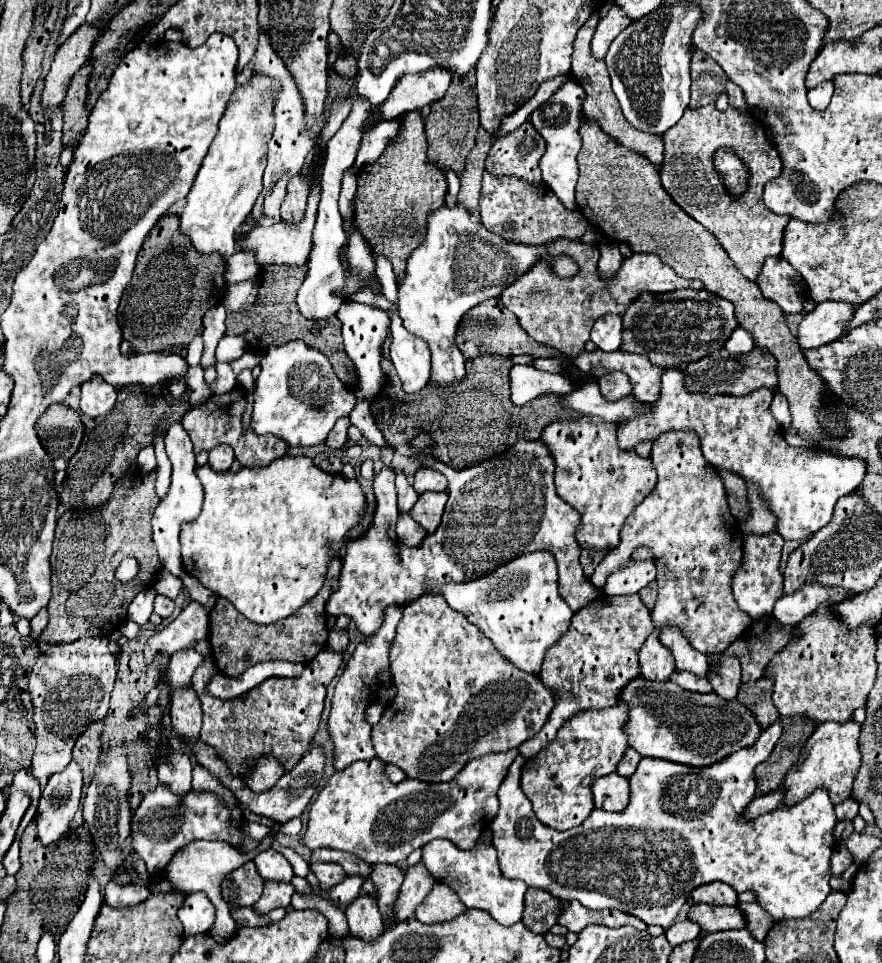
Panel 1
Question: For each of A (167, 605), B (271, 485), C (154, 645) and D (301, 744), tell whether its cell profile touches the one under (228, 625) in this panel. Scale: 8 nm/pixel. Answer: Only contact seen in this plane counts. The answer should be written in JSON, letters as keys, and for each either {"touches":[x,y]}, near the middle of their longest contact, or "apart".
{"A":"apart","B":{"touches":[282,618]},"C":{"touches":[208,624]},"D":{"touches":[315,655]}}

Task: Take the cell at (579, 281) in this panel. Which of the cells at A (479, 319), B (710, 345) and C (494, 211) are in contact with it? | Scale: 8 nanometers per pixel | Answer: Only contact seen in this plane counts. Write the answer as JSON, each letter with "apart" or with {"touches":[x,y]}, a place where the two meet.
{"A":{"touches":[527,332]},"B":{"touches":[660,292]},"C":{"touches":[563,238]}}

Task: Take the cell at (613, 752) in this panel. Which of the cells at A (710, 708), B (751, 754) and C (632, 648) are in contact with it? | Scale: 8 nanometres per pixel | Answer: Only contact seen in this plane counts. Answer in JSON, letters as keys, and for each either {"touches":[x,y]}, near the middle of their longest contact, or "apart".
{"A":{"touches":[624,722]},"B":{"touches":[535,813]},"C":{"touches":[564,722]}}

